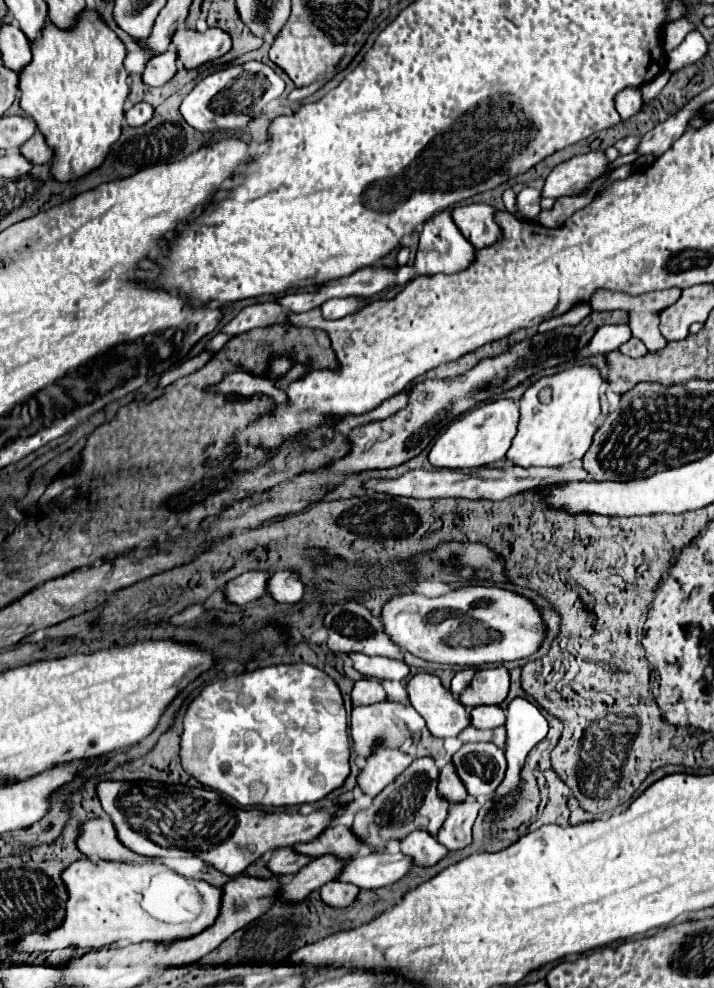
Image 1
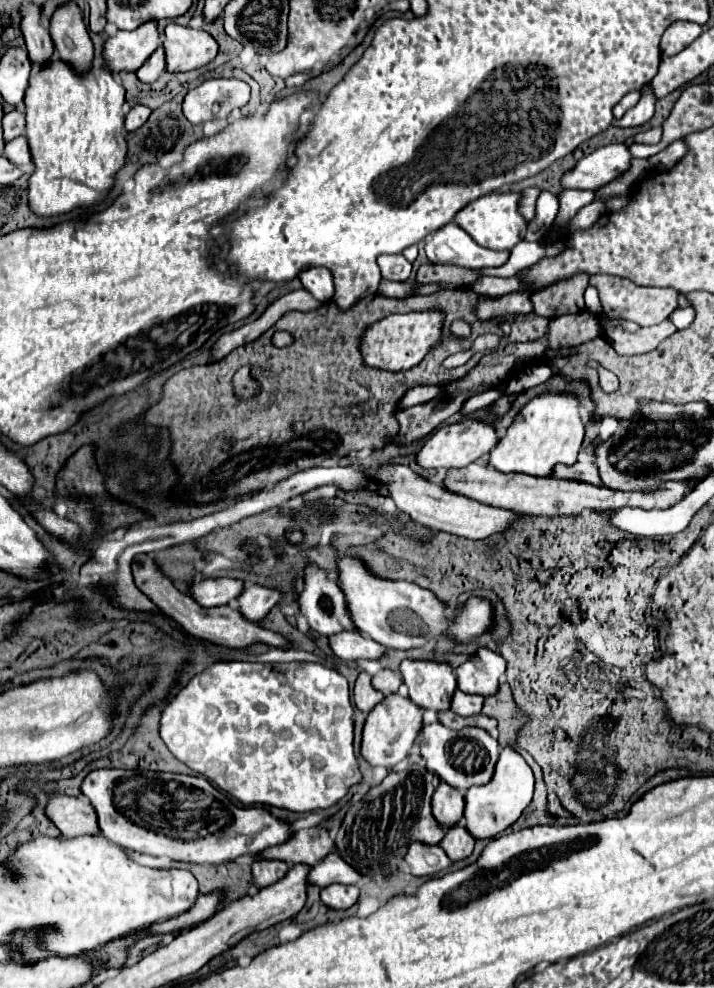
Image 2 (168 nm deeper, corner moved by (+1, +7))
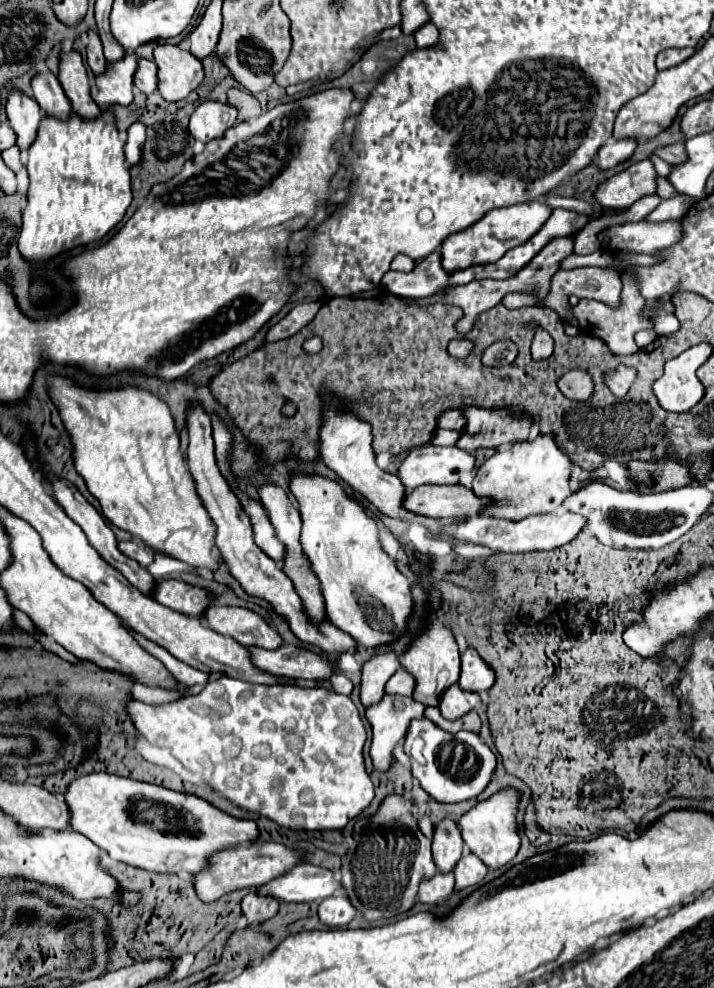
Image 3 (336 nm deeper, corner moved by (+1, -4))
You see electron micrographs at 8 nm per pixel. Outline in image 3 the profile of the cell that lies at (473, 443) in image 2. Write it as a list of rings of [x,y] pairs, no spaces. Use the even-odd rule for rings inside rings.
[[[427,443],[415,447],[403,459],[397,477],[403,481],[405,489],[415,489],[417,485],[455,485],[463,473],[473,471],[475,457],[459,447],[437,447]]]

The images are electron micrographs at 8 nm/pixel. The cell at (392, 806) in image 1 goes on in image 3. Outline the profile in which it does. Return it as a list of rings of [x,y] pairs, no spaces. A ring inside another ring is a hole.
[[[389,795],[381,803],[377,815],[359,817],[355,821],[355,847],[343,857],[343,887],[351,905],[371,923],[379,919],[393,919],[409,911],[417,903],[417,889],[423,877],[437,873],[431,841],[419,831],[415,817],[409,813],[413,807],[401,795]]]

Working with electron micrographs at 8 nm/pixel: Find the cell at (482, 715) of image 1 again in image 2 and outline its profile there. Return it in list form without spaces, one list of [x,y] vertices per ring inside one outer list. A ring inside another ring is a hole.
[[[455,690],[451,700],[451,712],[459,716],[475,716],[483,708],[483,696],[479,694],[465,694],[461,690]]]

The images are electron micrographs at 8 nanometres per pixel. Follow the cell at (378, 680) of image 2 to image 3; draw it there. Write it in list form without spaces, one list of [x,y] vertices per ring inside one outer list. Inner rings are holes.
[[[399,669],[385,687],[385,691],[391,695],[411,695],[413,689],[415,689],[415,679],[405,669]]]

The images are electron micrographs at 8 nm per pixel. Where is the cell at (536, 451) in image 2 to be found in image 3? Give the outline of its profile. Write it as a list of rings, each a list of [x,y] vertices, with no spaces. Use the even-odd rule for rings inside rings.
[[[539,435],[527,443],[513,443],[501,447],[491,459],[487,459],[475,479],[473,493],[477,497],[489,499],[491,503],[483,507],[483,517],[521,521],[537,513],[553,513],[571,495],[569,489],[569,457],[557,447],[553,435]]]

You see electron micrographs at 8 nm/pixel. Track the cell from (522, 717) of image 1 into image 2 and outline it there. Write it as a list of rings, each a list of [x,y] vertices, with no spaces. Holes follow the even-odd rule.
[[[507,744],[501,750],[491,782],[485,786],[473,786],[465,792],[467,830],[475,838],[495,838],[499,832],[503,832],[521,816],[521,812],[531,802],[531,796],[533,796],[533,772],[523,760],[523,756],[517,752],[517,748]]]

